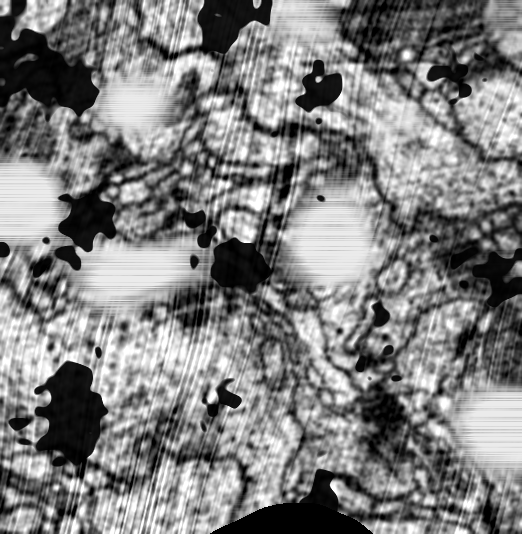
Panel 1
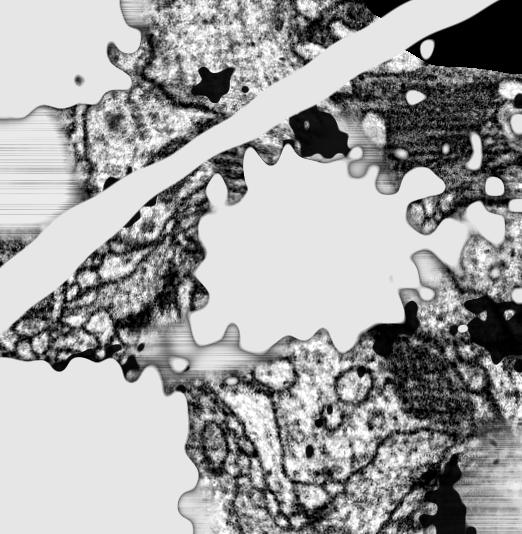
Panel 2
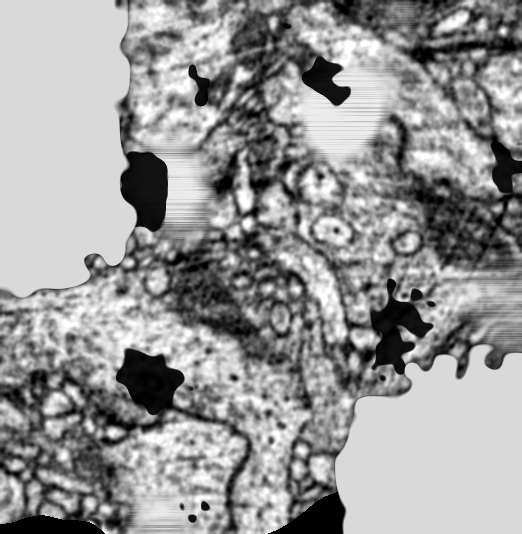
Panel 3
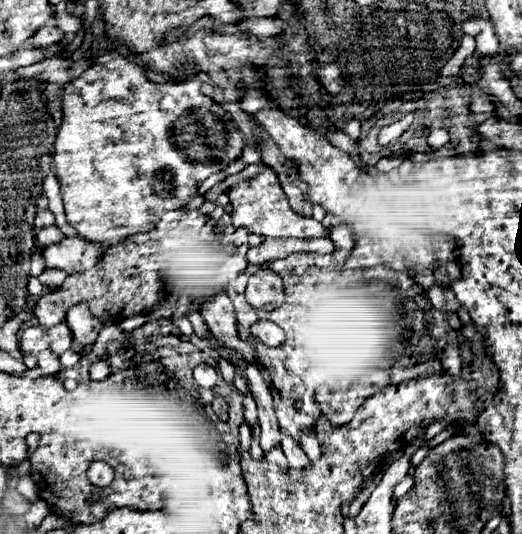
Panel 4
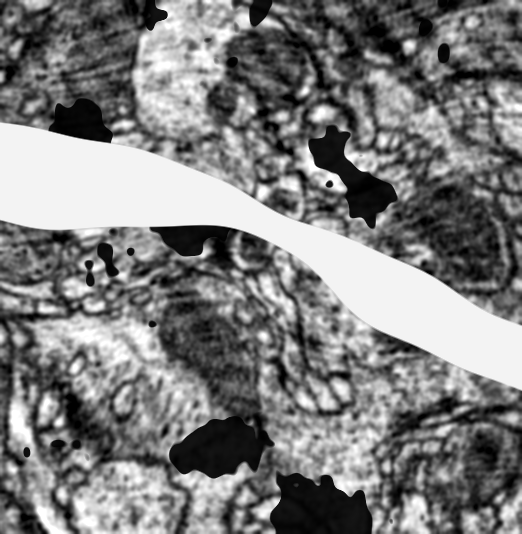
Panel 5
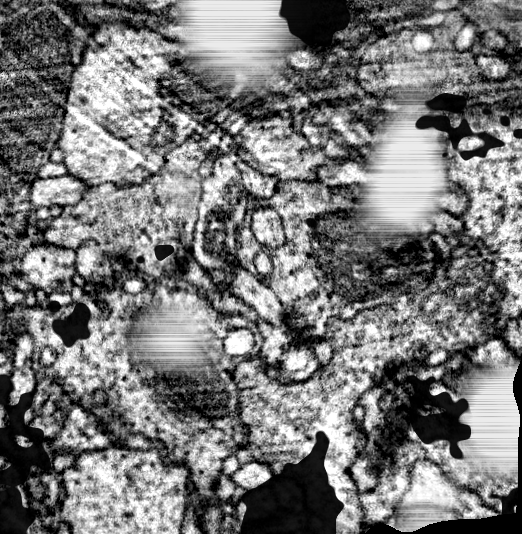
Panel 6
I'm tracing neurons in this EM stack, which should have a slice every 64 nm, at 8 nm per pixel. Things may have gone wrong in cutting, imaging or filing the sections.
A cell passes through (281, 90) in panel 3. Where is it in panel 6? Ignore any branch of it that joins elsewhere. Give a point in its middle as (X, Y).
(269, 145)

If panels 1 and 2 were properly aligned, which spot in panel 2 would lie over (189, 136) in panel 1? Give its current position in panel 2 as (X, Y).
(180, 211)

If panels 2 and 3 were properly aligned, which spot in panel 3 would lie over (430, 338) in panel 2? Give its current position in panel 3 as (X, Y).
(481, 208)

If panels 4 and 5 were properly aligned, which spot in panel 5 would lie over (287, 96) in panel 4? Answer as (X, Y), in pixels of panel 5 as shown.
(360, 33)

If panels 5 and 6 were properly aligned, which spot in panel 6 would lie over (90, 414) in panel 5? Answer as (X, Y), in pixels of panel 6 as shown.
(71, 407)

